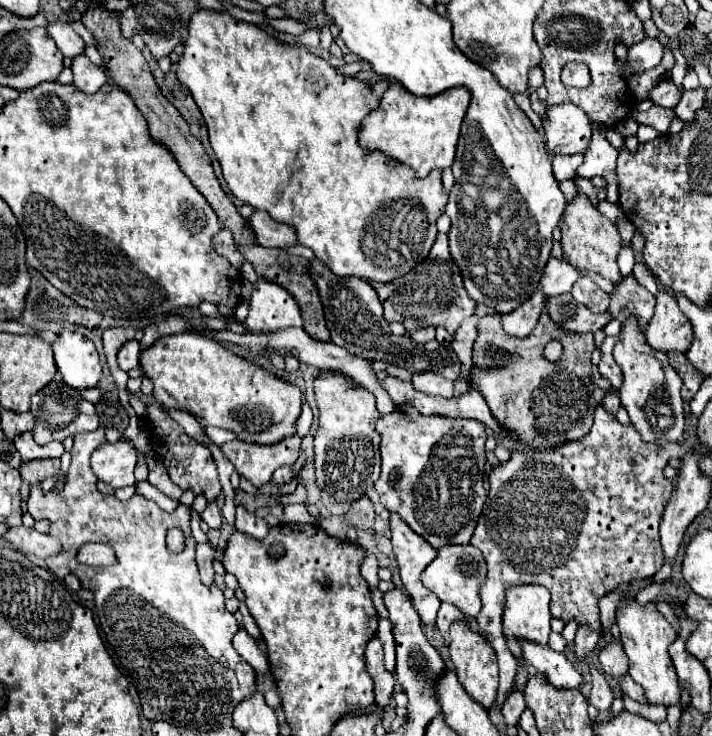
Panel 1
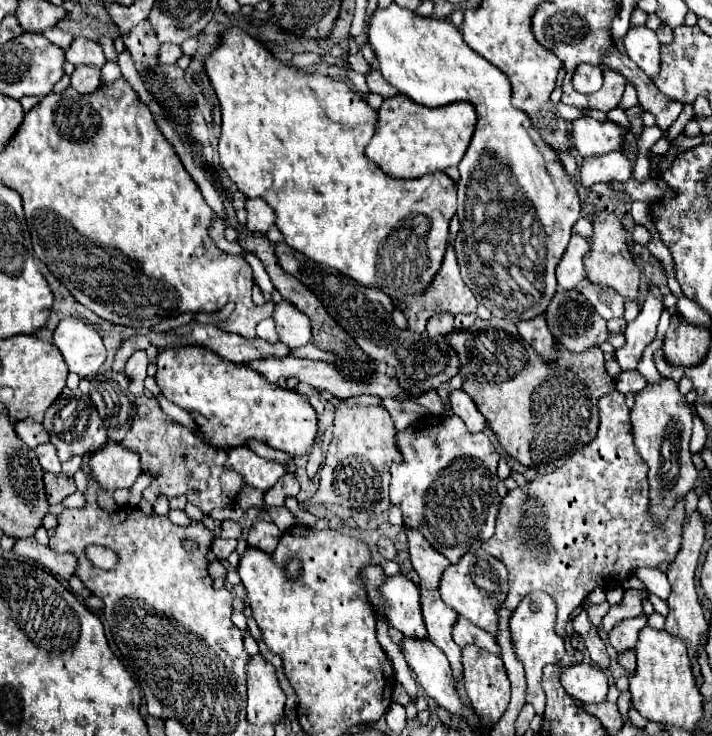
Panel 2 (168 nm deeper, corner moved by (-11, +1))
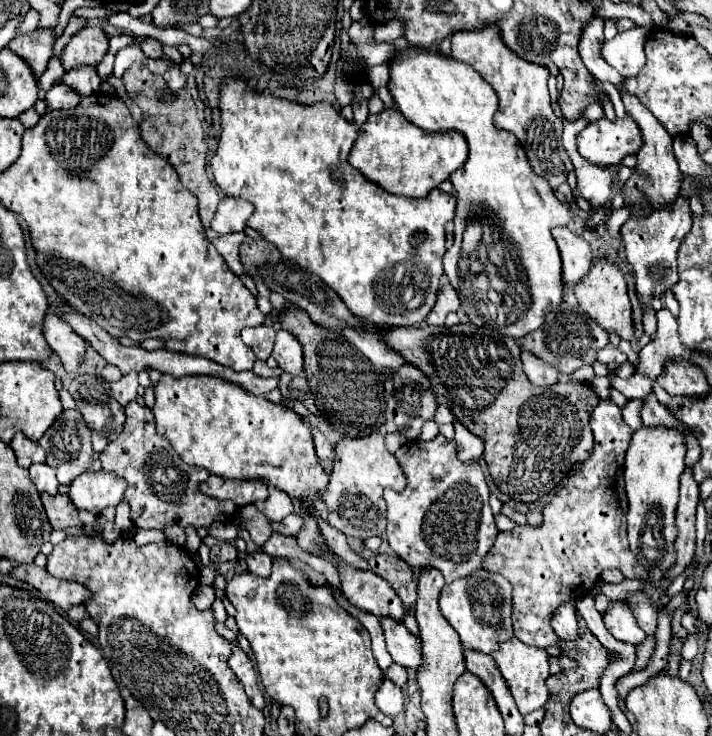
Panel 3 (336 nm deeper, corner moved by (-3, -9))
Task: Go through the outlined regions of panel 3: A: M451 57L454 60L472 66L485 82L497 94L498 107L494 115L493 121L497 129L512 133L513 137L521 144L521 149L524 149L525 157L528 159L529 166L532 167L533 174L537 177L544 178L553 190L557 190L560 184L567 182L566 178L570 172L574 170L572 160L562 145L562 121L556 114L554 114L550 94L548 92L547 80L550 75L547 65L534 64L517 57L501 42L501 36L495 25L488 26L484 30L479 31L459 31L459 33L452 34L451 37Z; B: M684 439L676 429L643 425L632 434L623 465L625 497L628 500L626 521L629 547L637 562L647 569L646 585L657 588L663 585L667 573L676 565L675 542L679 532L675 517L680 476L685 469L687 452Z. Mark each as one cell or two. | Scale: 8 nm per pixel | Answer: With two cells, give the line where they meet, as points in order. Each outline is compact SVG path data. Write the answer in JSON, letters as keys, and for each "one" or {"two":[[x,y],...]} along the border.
{"A":"one","B":"one"}

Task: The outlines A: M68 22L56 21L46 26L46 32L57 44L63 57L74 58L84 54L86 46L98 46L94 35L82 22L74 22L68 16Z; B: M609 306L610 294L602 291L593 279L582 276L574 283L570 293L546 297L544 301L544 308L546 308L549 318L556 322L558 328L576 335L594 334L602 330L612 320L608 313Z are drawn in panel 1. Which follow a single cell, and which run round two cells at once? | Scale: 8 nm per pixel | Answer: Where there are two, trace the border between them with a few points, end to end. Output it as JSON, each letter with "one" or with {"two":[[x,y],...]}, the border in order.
{"A":{"two":[[69,21],[72,29],[86,45]]},"B":{"two":[[571,292],[570,294],[578,302],[584,304],[591,311],[596,313],[607,312]]}}

